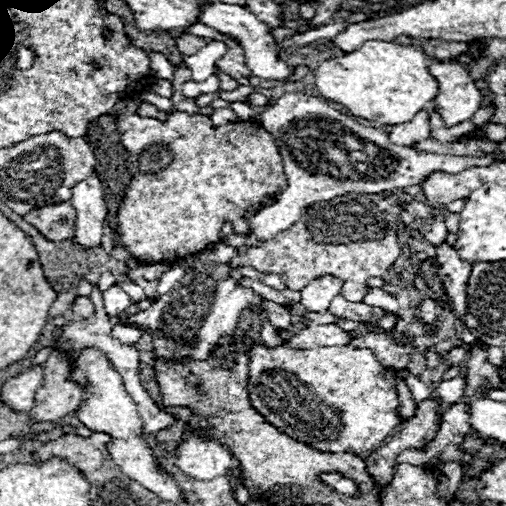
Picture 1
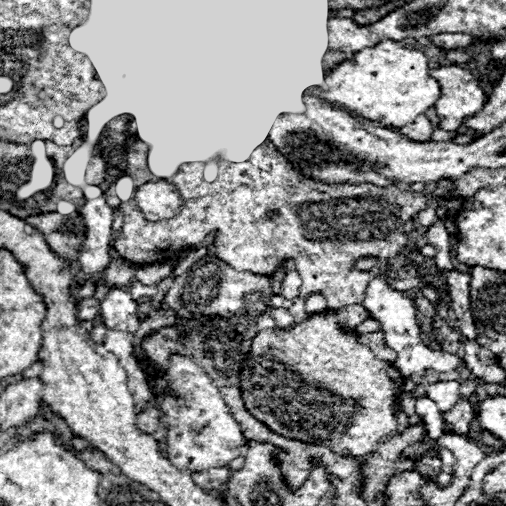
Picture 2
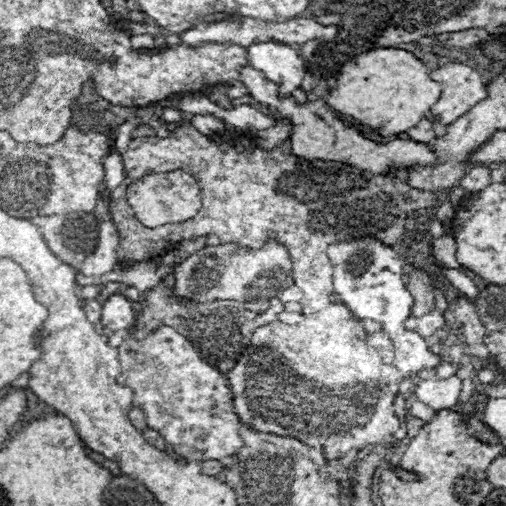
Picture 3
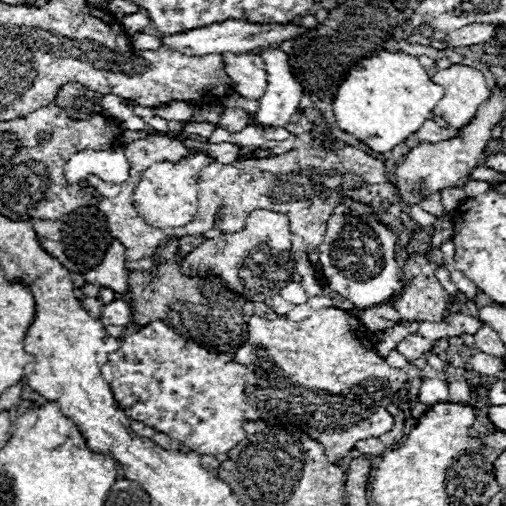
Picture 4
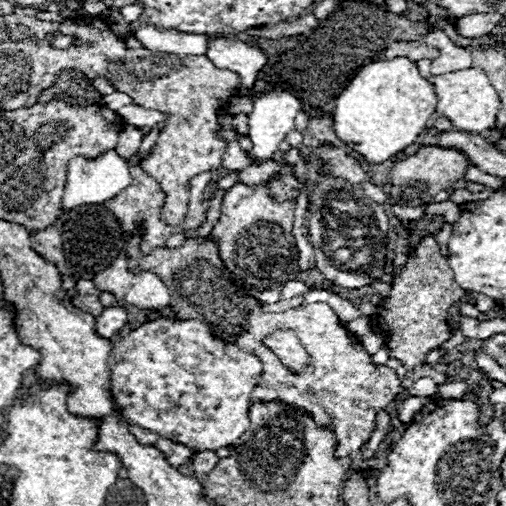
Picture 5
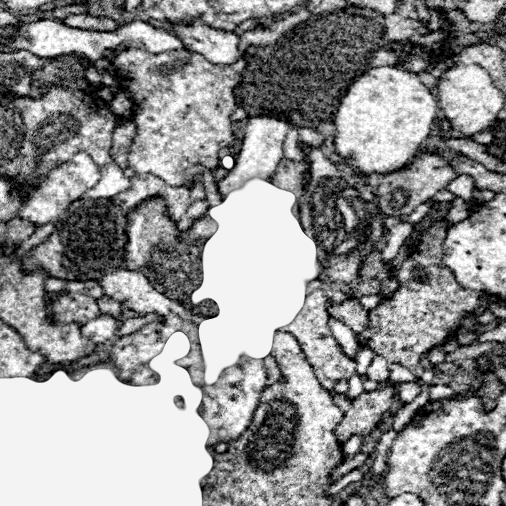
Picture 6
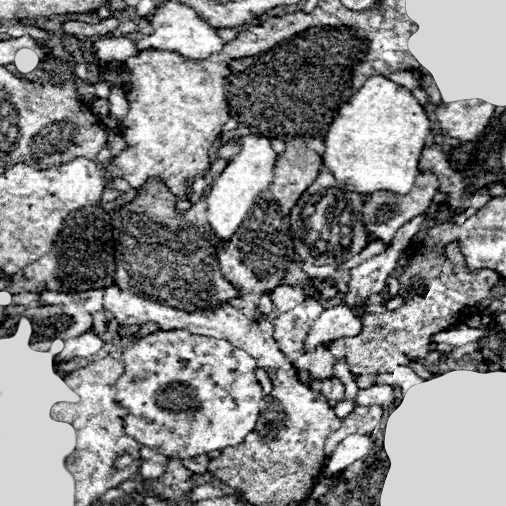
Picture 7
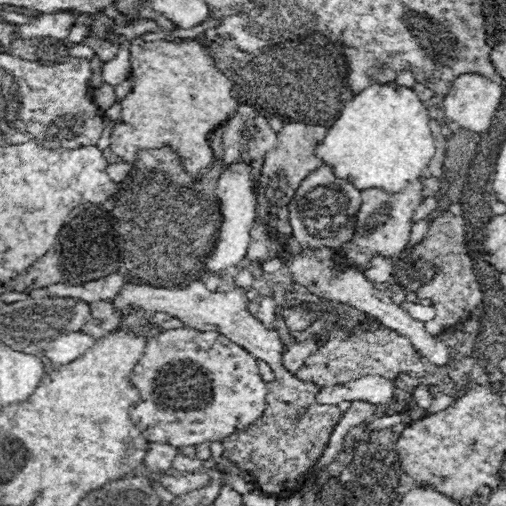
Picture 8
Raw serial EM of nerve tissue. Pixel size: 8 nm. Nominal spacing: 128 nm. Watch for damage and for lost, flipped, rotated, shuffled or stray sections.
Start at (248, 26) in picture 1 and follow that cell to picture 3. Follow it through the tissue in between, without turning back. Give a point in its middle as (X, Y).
(280, 63)

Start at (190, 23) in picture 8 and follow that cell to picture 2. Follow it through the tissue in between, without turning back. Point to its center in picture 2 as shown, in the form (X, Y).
(325, 144)

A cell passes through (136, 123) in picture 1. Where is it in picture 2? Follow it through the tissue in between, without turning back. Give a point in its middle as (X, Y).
(230, 177)

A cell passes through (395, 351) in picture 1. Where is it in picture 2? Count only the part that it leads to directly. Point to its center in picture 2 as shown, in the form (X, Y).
(384, 352)

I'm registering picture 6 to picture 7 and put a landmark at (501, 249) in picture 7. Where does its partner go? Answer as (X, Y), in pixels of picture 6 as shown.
(496, 259)

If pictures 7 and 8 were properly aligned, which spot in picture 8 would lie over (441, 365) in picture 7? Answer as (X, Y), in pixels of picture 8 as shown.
(436, 375)

